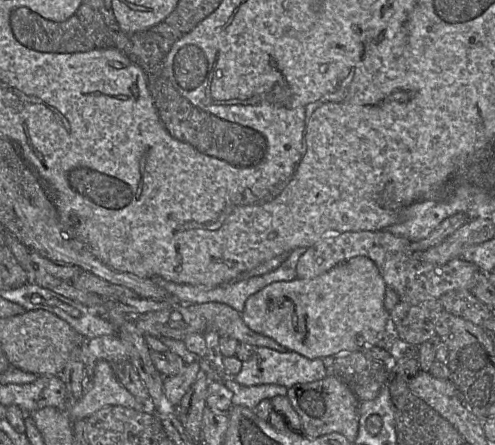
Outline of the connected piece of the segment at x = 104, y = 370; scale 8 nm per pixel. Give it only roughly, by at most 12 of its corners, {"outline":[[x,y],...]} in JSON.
{"outline":[[105,360],[95,363],[90,390],[70,410],[86,420],[106,406],[149,409],[118,381]]}

